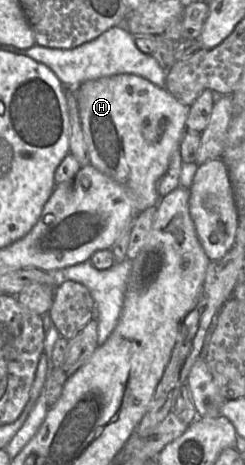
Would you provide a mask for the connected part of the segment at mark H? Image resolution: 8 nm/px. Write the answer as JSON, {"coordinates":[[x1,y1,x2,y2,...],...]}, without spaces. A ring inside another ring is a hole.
{"coordinates":[[117,74,83,82,76,88,75,97,90,164,126,188,134,201,136,216,149,207,157,206,161,199,157,183,166,173,170,156,179,148,186,132,189,107,176,100,166,88,134,74]]}

